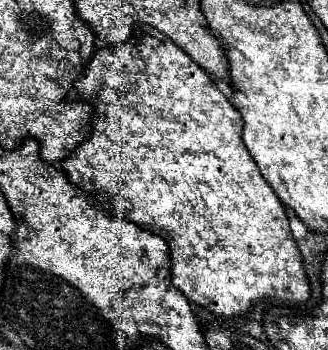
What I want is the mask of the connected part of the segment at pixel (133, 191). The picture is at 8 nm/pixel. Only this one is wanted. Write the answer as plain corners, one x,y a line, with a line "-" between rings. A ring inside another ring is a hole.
150,25
132,29
132,37
124,37
124,41
116,41
116,45
108,45
108,49
96,49
96,53
92,53
92,61
84,65
84,73
76,77
76,89
80,89
80,97
88,97
88,101
96,105
96,117
92,117
92,141
86,145
80,145
76,153
72,153
72,157
68,157
62,165
68,171
68,177
72,183
82,185
84,181
84,191
90,193
90,197
94,197
96,207
102,207
110,211
112,215
124,217
136,223
138,227
166,239
172,253
172,285
174,287
178,287
190,301
202,305
210,313
224,319
246,317
258,305
260,299
276,297
280,301
292,301
292,303
306,303
310,299
310,283
302,265
302,255
298,251
298,245
288,225
288,215
284,211
284,205
276,197
276,193
260,175
256,161
250,157
242,141
244,123
242,123
240,111
220,93
216,83
210,79
210,75
200,65
196,65
172,39
168,39
166,35
162,35
158,29
-
234,203
240,205
240,211
238,211
240,215
236,217
232,211

